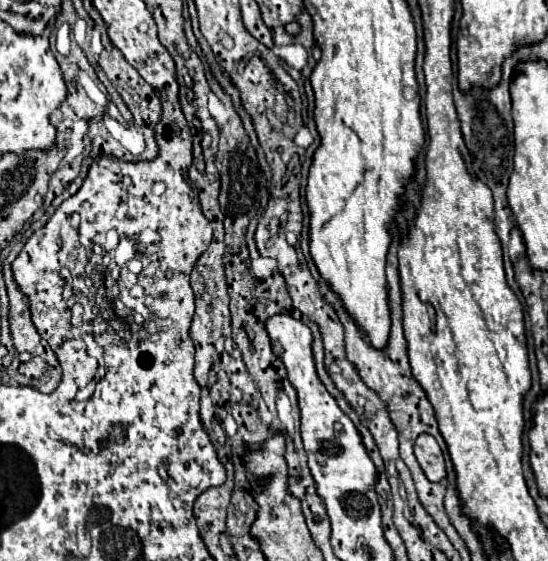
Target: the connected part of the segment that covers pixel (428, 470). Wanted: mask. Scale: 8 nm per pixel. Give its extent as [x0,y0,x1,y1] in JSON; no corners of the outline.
[415,434,445,482]

